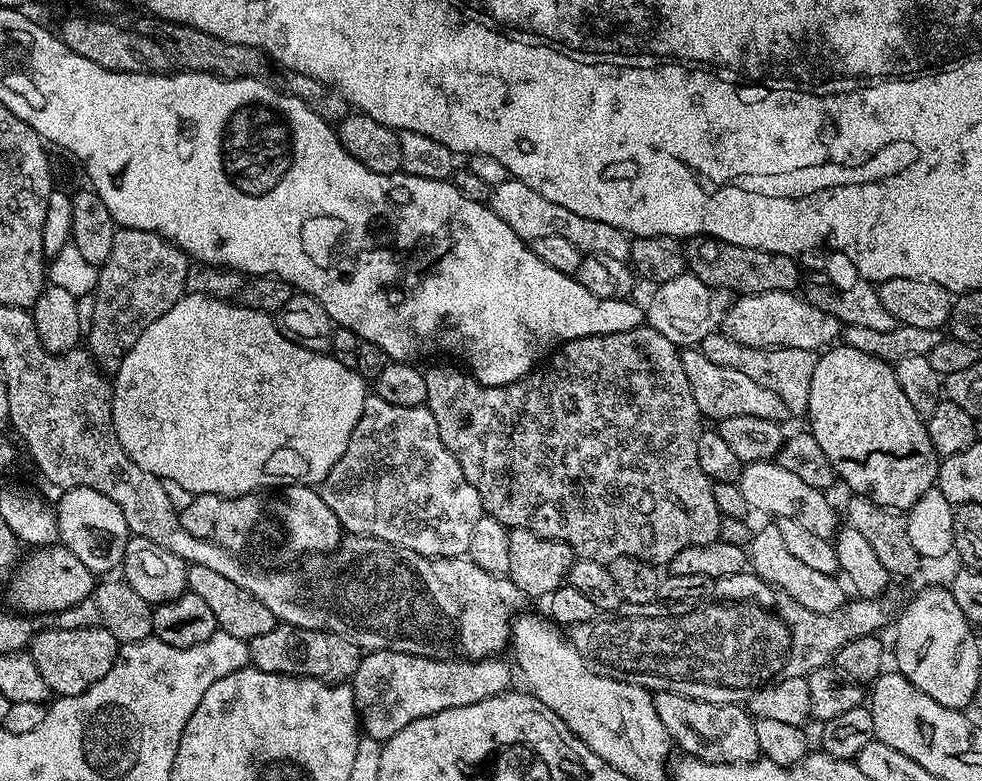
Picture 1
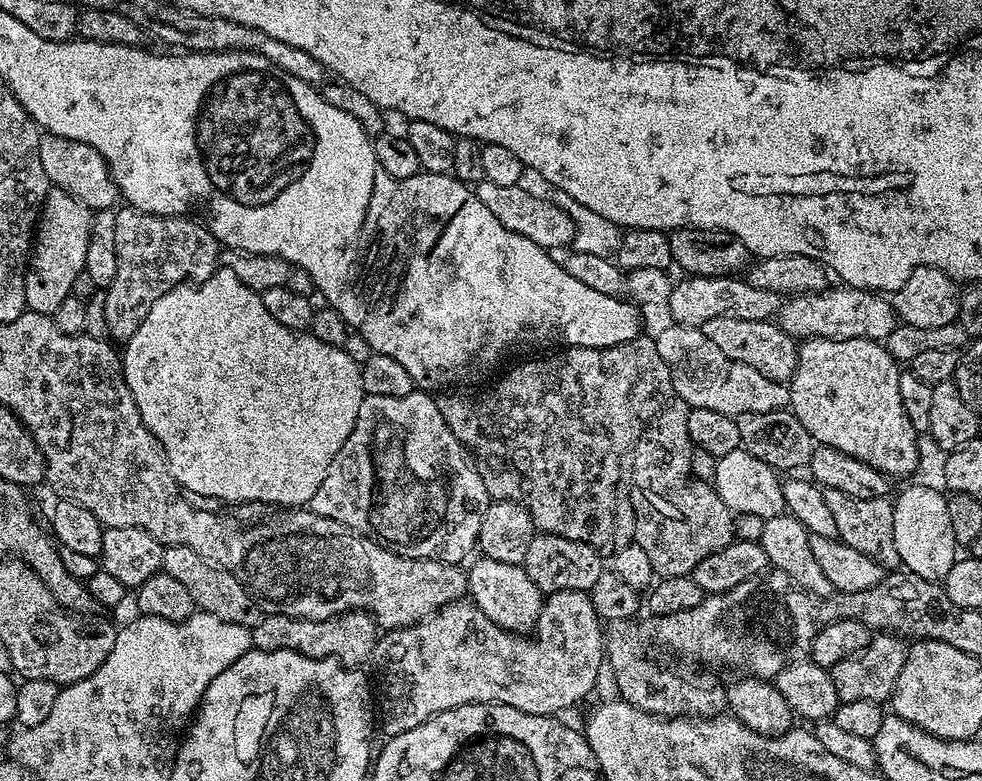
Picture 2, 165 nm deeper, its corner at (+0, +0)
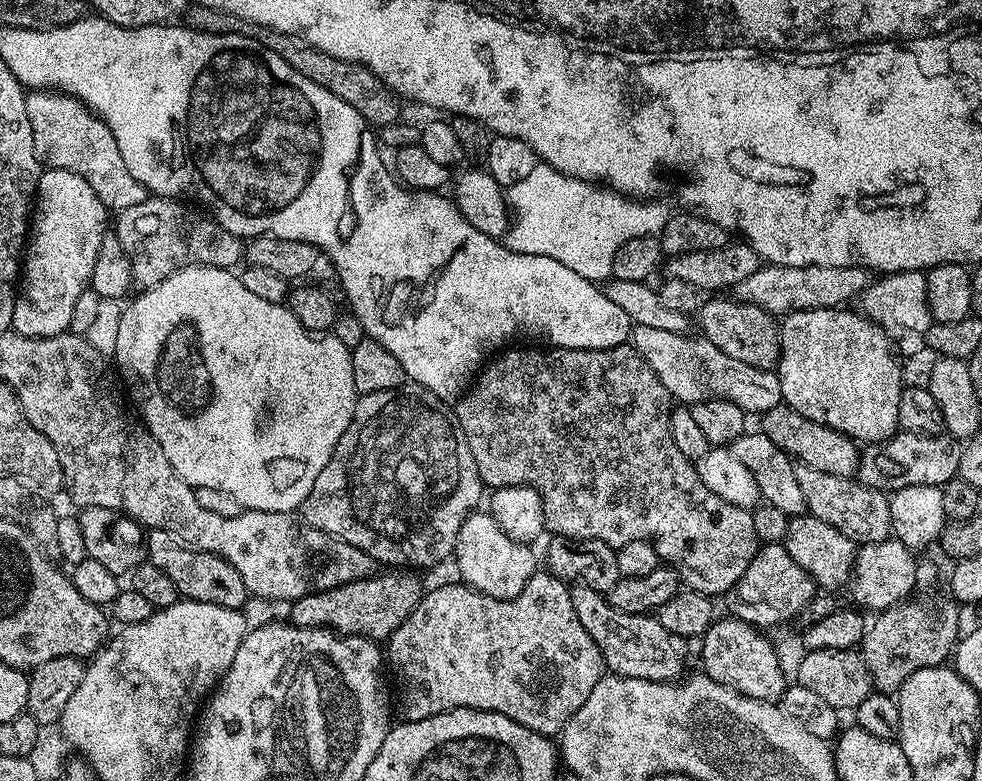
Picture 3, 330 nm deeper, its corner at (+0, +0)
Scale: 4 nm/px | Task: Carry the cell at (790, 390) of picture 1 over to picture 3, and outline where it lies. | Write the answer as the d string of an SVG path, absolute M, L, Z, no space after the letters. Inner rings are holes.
M716 294L699 305L698 317L700 316L700 328L703 339L708 340L714 346L718 346L718 350L722 350L722 354L730 354L730 358L734 358L737 362L746 362L746 366L754 366L755 368L775 369L780 362L780 325L777 317L772 316L766 310L762 310L762 306L754 306L750 302L742 302L728 294Z

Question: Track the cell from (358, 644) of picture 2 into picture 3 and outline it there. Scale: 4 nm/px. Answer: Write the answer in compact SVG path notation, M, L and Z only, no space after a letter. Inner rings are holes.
M384 570L381 576L373 574L365 580L355 580L342 586L334 586L330 590L311 592L287 605L287 619L296 628L330 628L342 636L364 636L367 640L384 642L394 634L394 630L398 630L398 626L402 626L402 622L406 622L406 618L410 618L410 614L424 597L426 585L416 576L419 575L412 570Z

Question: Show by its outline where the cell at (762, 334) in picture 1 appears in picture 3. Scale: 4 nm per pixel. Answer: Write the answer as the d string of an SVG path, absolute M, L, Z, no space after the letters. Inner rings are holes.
M889 272L873 279L858 297L858 308L876 323L905 353L925 347L928 331L934 323L926 298L927 275L924 272Z

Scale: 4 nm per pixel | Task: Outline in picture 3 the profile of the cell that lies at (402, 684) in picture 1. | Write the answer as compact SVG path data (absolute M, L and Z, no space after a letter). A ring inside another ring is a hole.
M537 570L530 578L530 582L526 582L522 594L518 594L512 600L490 598L486 594L476 592L463 582L455 583L444 584L441 588L434 589L433 592L432 589L425 591L424 597L420 599L418 606L410 614L410 618L406 618L406 622L402 622L402 626L398 626L398 630L394 630L394 634L389 636L386 641L386 664L387 667L388 664L392 667L392 676L396 679L394 708L395 711L396 708L400 711L399 719L401 721L421 720L430 718L439 712L448 712L451 708L473 708L483 712L506 714L506 718L526 726L526 730L549 738L559 737L566 722L570 722L570 718L574 718L574 714L582 706L582 702L586 702L586 698L590 698L590 690L594 690L594 686L598 686L598 682L606 675L604 655L598 650L594 638L590 638L590 634L586 634L586 626L582 626L582 622L578 622L578 614L574 614L571 587L547 570Z

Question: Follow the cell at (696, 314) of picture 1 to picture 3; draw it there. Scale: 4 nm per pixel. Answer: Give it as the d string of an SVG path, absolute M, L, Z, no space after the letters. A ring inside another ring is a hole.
M768 264L754 270L750 278L738 282L730 289L731 295L742 302L762 306L772 316L783 318L789 312L811 308L838 308L855 301L868 287L870 273L867 268L835 268L834 266L782 266Z

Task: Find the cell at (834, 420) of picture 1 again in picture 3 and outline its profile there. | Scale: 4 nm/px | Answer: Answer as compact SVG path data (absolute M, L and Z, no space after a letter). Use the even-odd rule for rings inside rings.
M844 306L798 310L789 312L779 321L778 375L782 386L782 400L798 410L798 414L814 422L838 430L857 442L865 440L865 445L880 446L891 440L900 428L898 402L905 390L904 379L900 373L902 364L898 356L896 360L897 349L887 334L859 311L847 312L848 310Z

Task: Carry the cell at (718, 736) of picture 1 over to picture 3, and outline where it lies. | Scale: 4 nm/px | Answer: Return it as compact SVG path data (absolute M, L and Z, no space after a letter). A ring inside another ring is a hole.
M579 582L573 583L571 589L574 614L578 614L578 622L586 626L586 634L594 638L598 650L604 655L604 667L611 675L663 684L679 681L685 675L686 641L682 636L670 634L655 615L622 614L608 605L605 593Z

